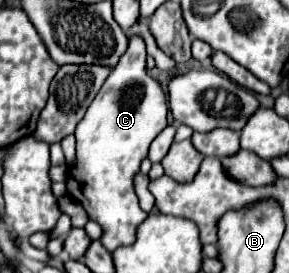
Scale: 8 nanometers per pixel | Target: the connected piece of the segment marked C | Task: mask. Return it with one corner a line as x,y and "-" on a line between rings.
139,34
131,36
127,52
121,56
115,70
111,70
75,130
77,166
69,170
67,190
69,196
87,210
89,220
95,220
103,228
101,244
109,252
131,246
137,240
137,226
143,224
147,214
139,208
133,190
133,174
139,172
149,144
167,126
167,94
157,80
147,76
145,58
145,40

